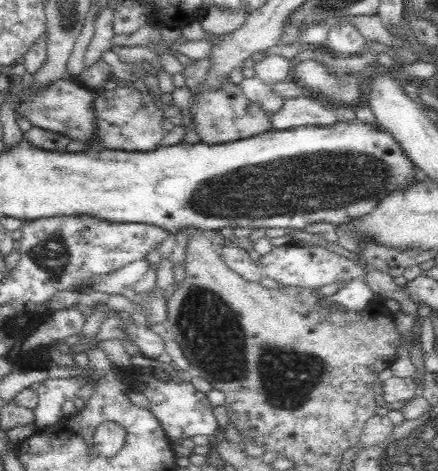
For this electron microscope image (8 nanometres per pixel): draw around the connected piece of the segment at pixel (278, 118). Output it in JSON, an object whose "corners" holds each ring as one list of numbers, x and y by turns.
{"corners":[[304,94,285,98,282,108,272,115,272,129,288,130,297,126,332,126,336,113,332,106,316,97]]}

